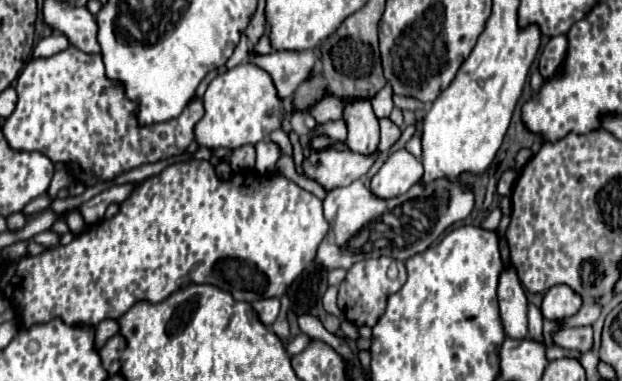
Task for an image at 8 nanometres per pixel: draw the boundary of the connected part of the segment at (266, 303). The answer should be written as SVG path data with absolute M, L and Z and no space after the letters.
M262 298L258 302L252 302L254 310L258 312L260 320L266 324L272 324L278 318L278 310L280 310L280 300L278 298Z

